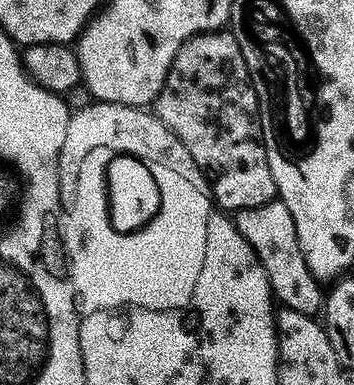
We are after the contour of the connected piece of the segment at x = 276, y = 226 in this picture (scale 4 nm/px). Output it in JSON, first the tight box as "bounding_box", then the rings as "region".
{"bounding_box":[236,201,325,317],"region":[[[274,201],[265,207],[247,209],[236,214],[236,225],[250,246],[253,247],[259,262],[266,269],[274,290],[276,300],[286,309],[297,311],[306,317],[318,316],[325,304],[325,293],[322,284],[316,281],[309,271],[308,261],[301,251],[300,240],[297,239],[296,223],[292,213],[280,201]]]}

